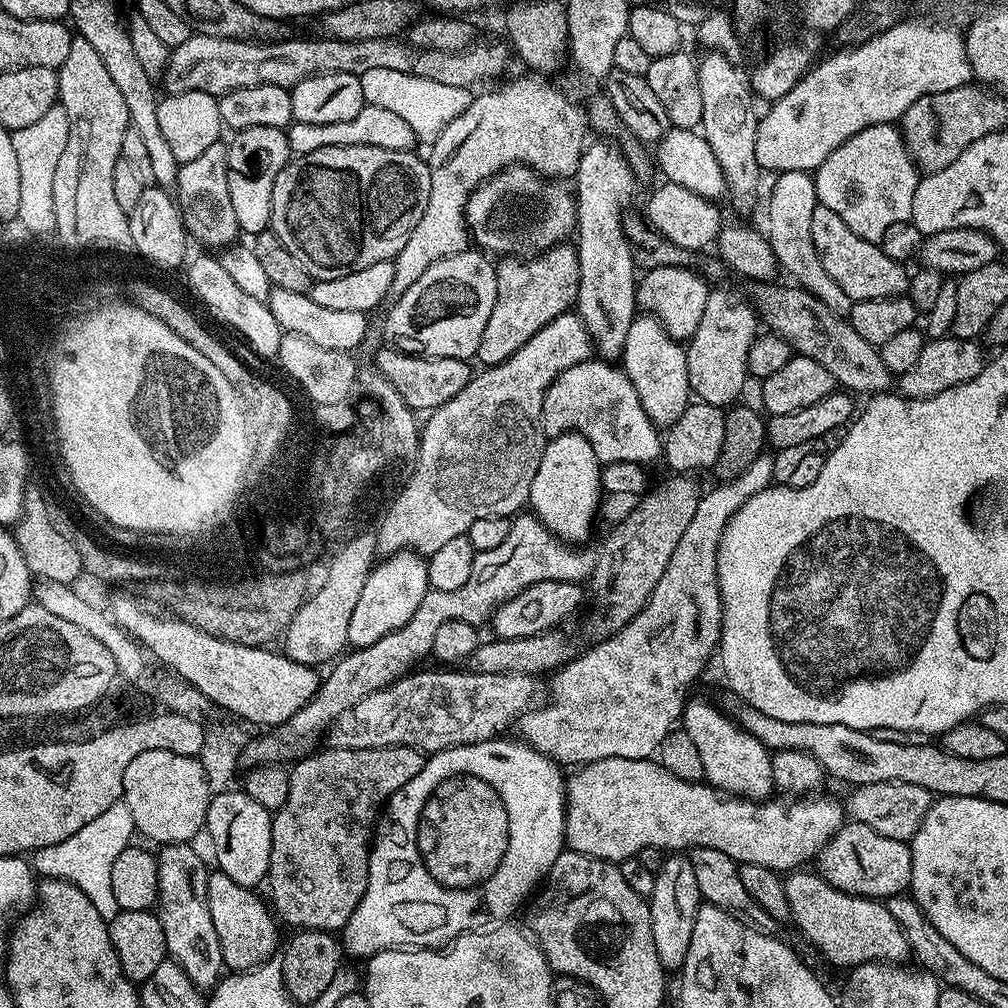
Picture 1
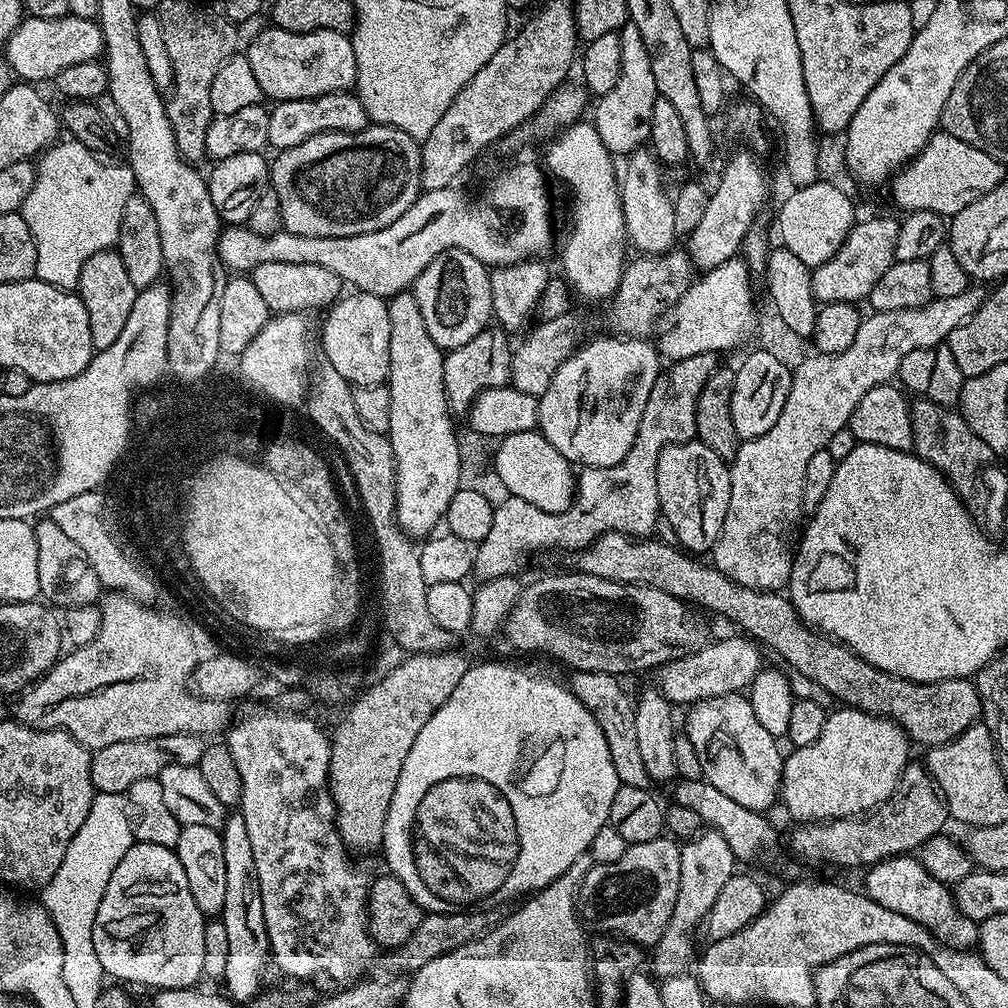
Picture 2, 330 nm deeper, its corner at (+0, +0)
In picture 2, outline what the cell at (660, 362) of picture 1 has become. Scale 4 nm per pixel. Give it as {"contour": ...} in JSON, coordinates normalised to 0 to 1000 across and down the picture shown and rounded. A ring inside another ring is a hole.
{"contour":[[[642,146],[631,147],[628,151],[622,152],[620,163],[617,163],[617,170],[613,175],[613,186],[615,188],[615,199],[619,209],[619,229],[624,243],[627,242],[635,252],[654,254],[656,250],[668,249],[669,240],[673,235],[669,228],[669,204],[665,190],[659,188],[659,171],[655,159]]]}

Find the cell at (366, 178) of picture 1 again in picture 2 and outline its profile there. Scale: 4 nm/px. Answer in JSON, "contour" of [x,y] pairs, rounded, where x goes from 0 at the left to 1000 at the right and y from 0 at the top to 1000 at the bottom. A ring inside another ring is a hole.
{"contour":[[[369,123],[360,127],[358,131],[320,131],[314,135],[304,137],[304,141],[296,141],[296,145],[288,145],[273,152],[272,158],[268,163],[268,185],[276,192],[276,200],[280,200],[280,220],[281,229],[288,232],[304,232],[308,236],[339,236],[340,234],[354,234],[363,232],[371,228],[379,228],[387,224],[417,194],[419,189],[417,185],[417,143],[407,133],[403,133],[394,127],[387,127],[384,123]]]}

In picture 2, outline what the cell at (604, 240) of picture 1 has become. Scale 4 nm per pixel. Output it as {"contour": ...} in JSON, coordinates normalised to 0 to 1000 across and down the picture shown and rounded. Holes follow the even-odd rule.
{"contour":[[[624,22],[614,33],[617,42],[617,73],[613,73],[613,82],[609,84],[609,89],[590,100],[589,122],[593,137],[597,137],[604,151],[622,153],[643,143],[645,116],[652,94],[649,73],[645,70],[645,54],[641,54],[641,46],[637,42],[637,34],[633,34],[633,26]]]}

